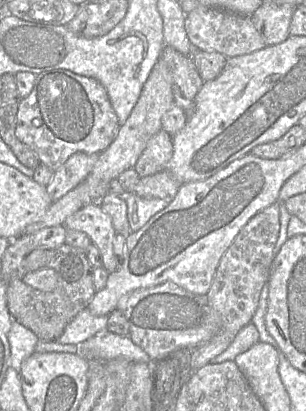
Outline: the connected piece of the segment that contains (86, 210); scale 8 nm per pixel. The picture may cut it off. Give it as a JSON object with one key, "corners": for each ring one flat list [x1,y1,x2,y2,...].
{"corners":[[98,202,84,205,68,216,64,224,66,229,77,230,88,235,91,242,99,249,102,266,110,273,116,270,113,252,113,238,117,233,112,220]]}

